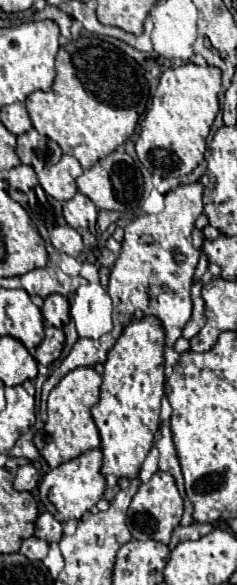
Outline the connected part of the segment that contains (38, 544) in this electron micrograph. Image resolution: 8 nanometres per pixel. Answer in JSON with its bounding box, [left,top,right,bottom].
[20,537,48,559]

